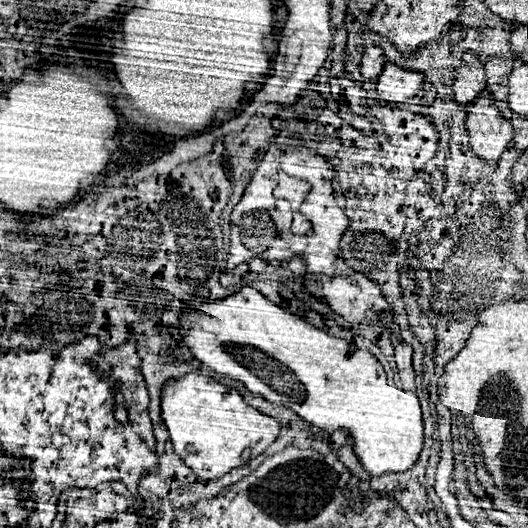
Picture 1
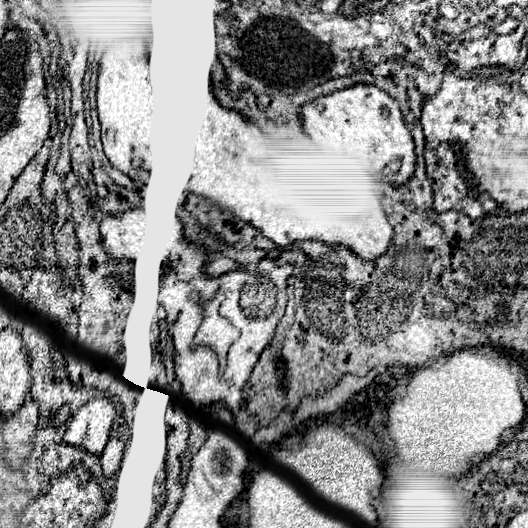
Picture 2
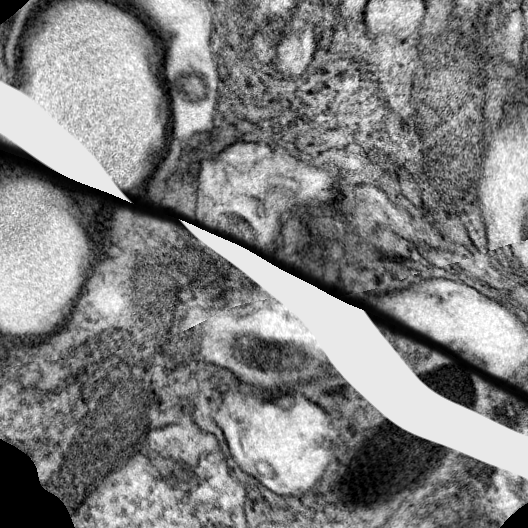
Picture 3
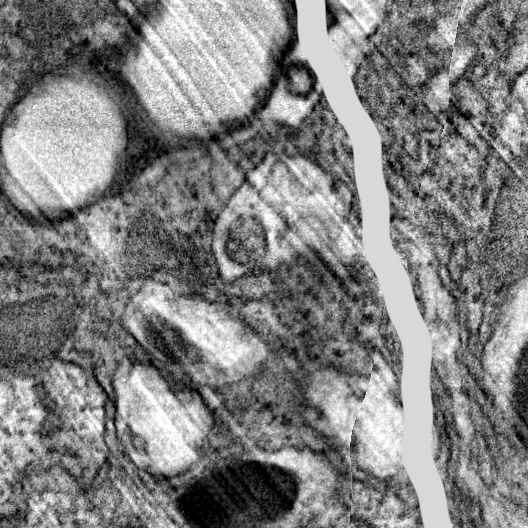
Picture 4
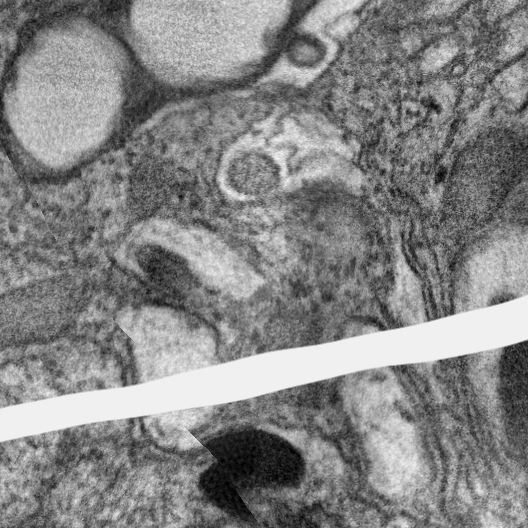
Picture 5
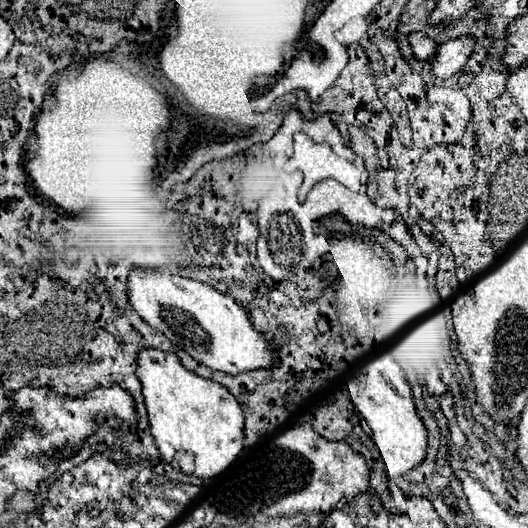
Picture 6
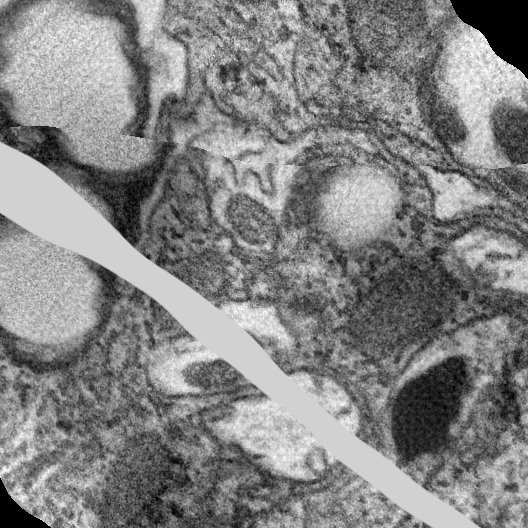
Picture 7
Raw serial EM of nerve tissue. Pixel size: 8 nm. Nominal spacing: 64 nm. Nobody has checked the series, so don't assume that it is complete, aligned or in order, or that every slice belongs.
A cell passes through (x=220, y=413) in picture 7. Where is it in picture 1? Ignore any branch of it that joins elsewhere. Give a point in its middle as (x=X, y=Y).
(x=214, y=431)

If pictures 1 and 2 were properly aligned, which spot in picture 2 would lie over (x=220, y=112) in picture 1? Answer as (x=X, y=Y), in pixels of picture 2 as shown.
(x=284, y=448)

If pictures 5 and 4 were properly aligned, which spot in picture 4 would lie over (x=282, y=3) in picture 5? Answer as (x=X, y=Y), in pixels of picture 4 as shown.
(x=281, y=31)

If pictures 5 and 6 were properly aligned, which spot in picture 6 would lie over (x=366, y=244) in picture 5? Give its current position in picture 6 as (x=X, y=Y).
(x=380, y=288)

